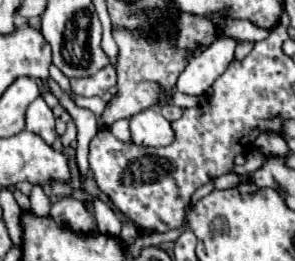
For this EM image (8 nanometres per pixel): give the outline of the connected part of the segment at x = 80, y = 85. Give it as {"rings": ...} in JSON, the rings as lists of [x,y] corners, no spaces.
{"rings":[[[107,64],[95,76],[89,78],[69,78],[71,90],[77,96],[103,96],[113,86],[113,66]]]}

